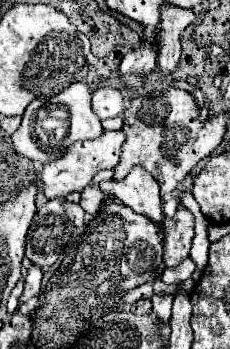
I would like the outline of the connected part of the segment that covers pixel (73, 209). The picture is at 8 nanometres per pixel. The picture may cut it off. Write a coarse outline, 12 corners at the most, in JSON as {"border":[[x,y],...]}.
{"border":[[62,200],[66,216],[76,224],[86,224],[86,214],[74,202]]}

